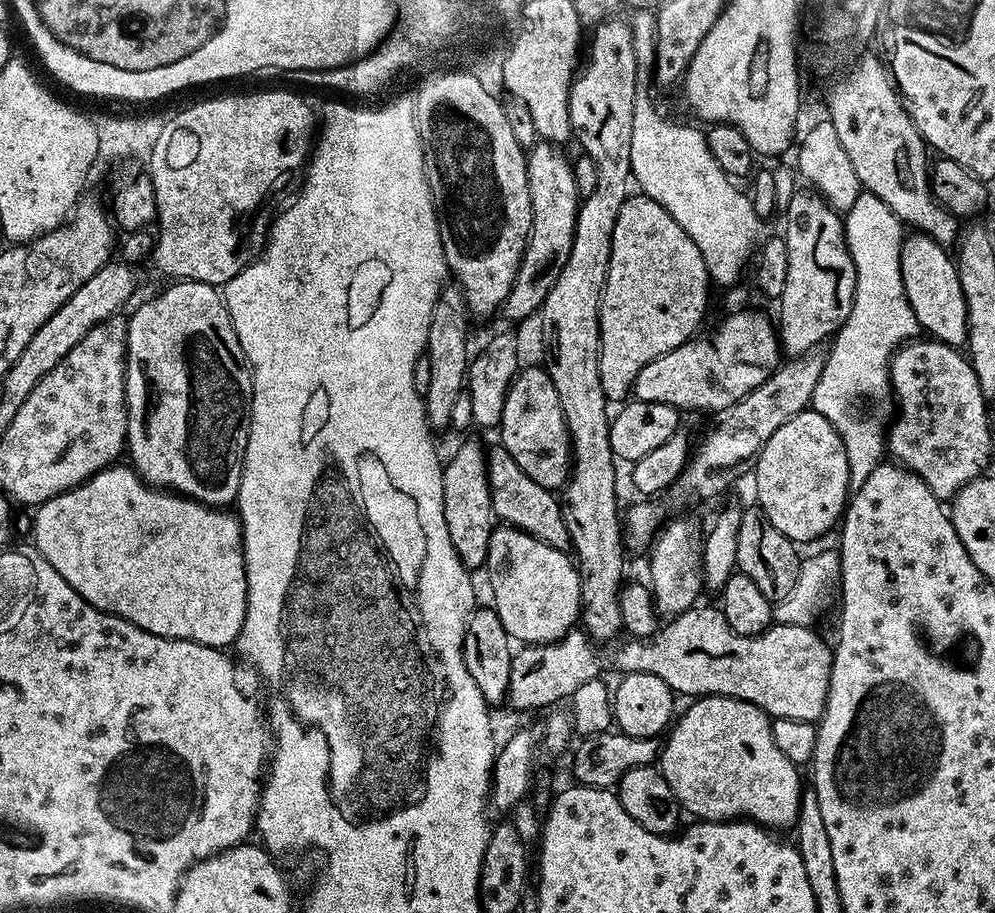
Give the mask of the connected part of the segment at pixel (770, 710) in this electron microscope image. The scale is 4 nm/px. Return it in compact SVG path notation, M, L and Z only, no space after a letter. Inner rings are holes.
M693 606L671 617L668 625L665 628L664 625L657 627L651 638L628 638L625 644L617 643L617 648L612 652L612 664L617 668L617 673L658 674L658 678L662 678L673 693L680 695L681 692L687 698L729 696L758 706L772 718L819 721L830 690L833 649L829 641L827 644L822 637L815 636L812 628L778 623L773 623L772 627L757 636L743 636L730 630L730 622L726 622L719 607L700 607Z

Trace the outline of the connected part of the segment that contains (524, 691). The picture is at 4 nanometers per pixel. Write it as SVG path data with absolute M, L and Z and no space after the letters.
M573 630L567 632L567 634L565 634L561 640L556 640L553 644L529 644L527 646L521 647L521 652L519 649L519 651L517 651L512 658L512 669L510 670L510 686L508 687L507 703L509 705L513 704L513 706L516 707L517 710L520 712L528 712L531 710L531 708L549 707L548 709L551 709L553 706L556 706L551 706L551 704L556 704L559 702L559 700L567 701L574 694L574 690L578 690L578 686L583 686L585 682L590 682L591 680L597 679L597 677L601 675L600 671L602 671L604 668L604 656L595 647L599 648L594 643L592 637L589 636L588 633L583 630Z

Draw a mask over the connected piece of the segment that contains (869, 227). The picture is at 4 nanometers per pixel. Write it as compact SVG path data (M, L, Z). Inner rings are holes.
M867 194L856 199L843 221L844 237L856 267L856 293L846 322L827 349L826 366L822 366L822 378L814 386L810 408L839 432L848 463L848 491L854 493L886 456L886 425L894 408L888 364L896 349L913 339L921 327L902 286L900 255L905 225L882 198Z

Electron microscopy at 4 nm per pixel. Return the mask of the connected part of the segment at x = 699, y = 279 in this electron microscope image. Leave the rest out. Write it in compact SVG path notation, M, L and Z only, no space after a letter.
M643 194L629 195L628 201L625 202L618 214L618 222L614 222L610 266L608 267L608 277L604 283L604 296L600 300L600 377L602 378L602 390L609 402L627 401L634 386L634 378L638 378L638 370L642 370L642 366L646 366L646 362L654 362L654 358L682 346L701 331L701 329L699 330L700 323L703 322L704 315L708 312L708 286L710 287L708 267L706 262L702 262L702 250L698 250L698 246L694 246L694 238L690 238L690 234L686 234L686 230L682 230L682 226L678 226L678 222L674 222L672 215L658 202L654 202Z

